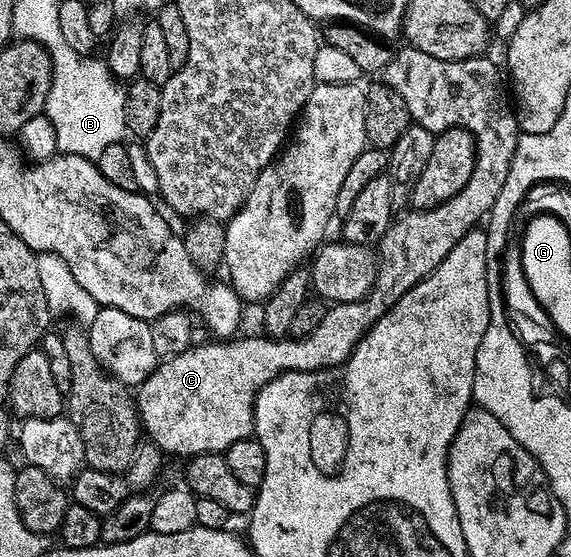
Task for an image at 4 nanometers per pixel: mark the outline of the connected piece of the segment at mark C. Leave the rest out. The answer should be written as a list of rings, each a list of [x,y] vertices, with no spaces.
[[[408,46],[402,48],[398,54],[396,51],[390,57],[388,65],[381,73],[382,81],[391,85],[403,98],[403,102],[407,104],[409,117],[416,125],[434,134],[451,128],[463,128],[473,133],[477,141],[477,157],[475,170],[471,170],[471,178],[467,178],[467,186],[463,186],[463,190],[459,190],[455,198],[447,198],[447,202],[429,208],[425,212],[409,210],[401,214],[406,216],[398,215],[390,224],[387,234],[383,234],[381,239],[377,277],[371,290],[355,302],[343,302],[326,307],[323,322],[319,322],[319,326],[315,326],[311,334],[298,340],[270,338],[264,334],[247,337],[246,352],[241,356],[241,368],[245,372],[233,372],[233,348],[229,342],[213,342],[217,344],[197,342],[192,348],[183,350],[183,354],[170,360],[160,361],[157,369],[136,389],[135,403],[144,435],[170,457],[192,458],[208,452],[223,454],[235,442],[250,439],[254,435],[253,404],[257,400],[259,390],[263,390],[267,382],[271,382],[283,372],[318,372],[343,363],[355,350],[357,343],[369,333],[371,326],[375,326],[375,322],[379,322],[379,318],[383,318],[383,314],[387,314],[387,310],[395,306],[395,302],[399,302],[403,294],[407,294],[407,290],[411,290],[420,280],[429,277],[437,269],[439,262],[443,262],[443,258],[447,258],[447,254],[451,254],[451,250],[455,250],[460,240],[470,230],[478,227],[495,206],[495,198],[499,198],[499,190],[503,190],[503,182],[507,182],[507,174],[511,170],[511,162],[521,135],[517,122],[518,115],[513,109],[504,79],[502,82],[496,64],[487,59],[487,56],[447,60],[424,54],[418,48]]]

